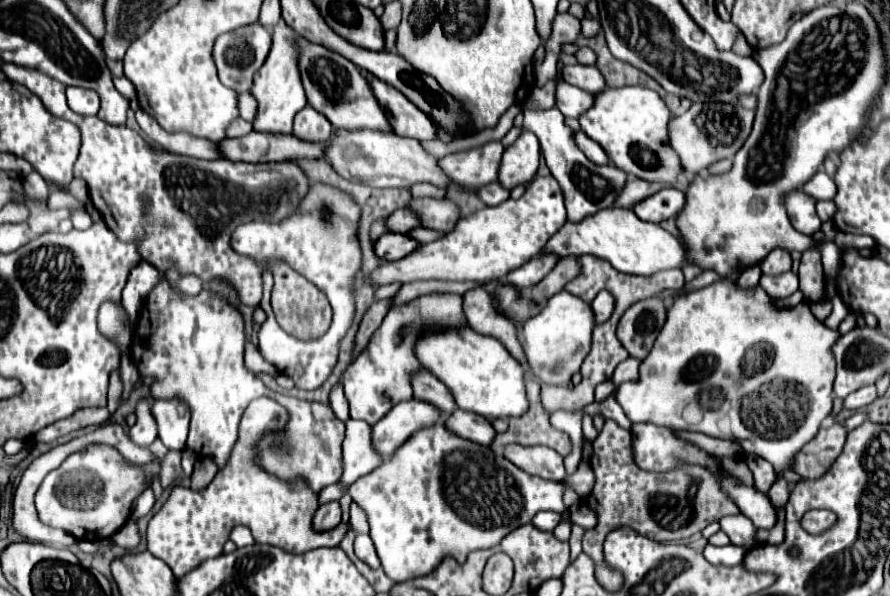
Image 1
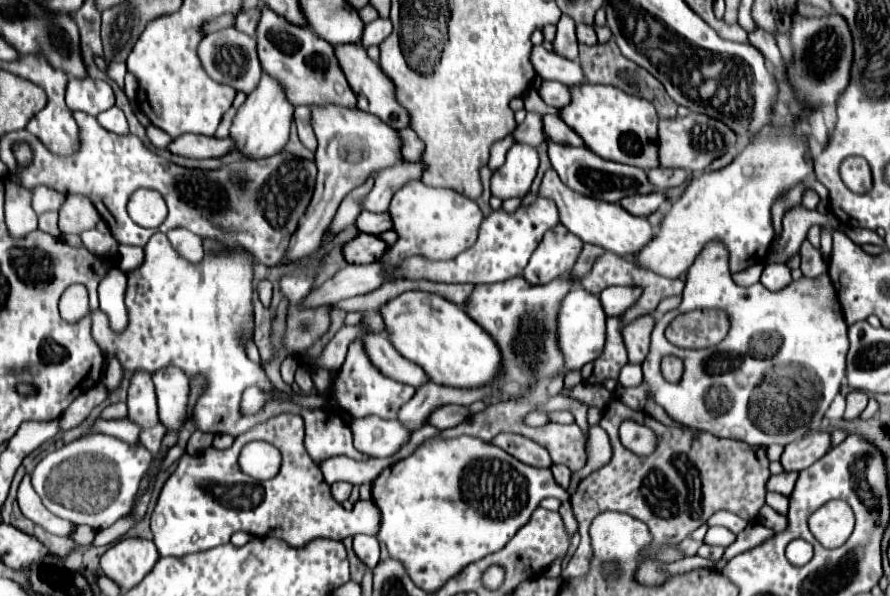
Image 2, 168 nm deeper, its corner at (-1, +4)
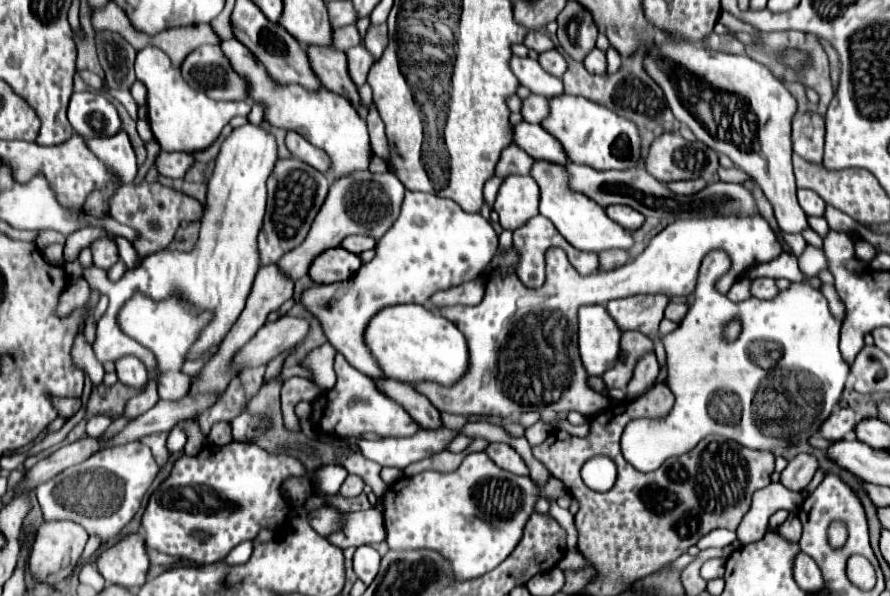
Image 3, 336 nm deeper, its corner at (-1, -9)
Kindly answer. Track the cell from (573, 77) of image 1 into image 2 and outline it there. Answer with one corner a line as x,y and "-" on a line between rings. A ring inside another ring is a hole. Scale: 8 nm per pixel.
544,46
532,48
532,64
536,68
536,74
544,80
558,80
566,86
576,86
584,82
584,72
578,62
552,54

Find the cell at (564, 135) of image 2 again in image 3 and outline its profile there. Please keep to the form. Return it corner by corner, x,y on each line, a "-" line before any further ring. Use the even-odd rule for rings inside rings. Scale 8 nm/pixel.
526,121
512,125
512,143
518,143
518,147
522,147
532,159
542,159
560,165
566,163
562,145
540,125
532,125

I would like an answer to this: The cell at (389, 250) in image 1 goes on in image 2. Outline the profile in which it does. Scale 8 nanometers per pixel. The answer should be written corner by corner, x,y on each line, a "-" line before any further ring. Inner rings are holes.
358,234
352,242
346,244
344,256
350,264
370,264
380,260
386,254
386,248
390,246
380,236

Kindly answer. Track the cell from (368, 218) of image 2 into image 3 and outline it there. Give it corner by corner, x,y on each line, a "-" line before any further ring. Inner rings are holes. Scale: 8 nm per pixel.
350,235
350,237
346,237
342,243
340,243
340,247
344,247
346,251
350,251
350,253
354,253
354,255
360,255
362,251
368,251
368,249
374,249
374,239
370,239
370,237
366,237
366,235

